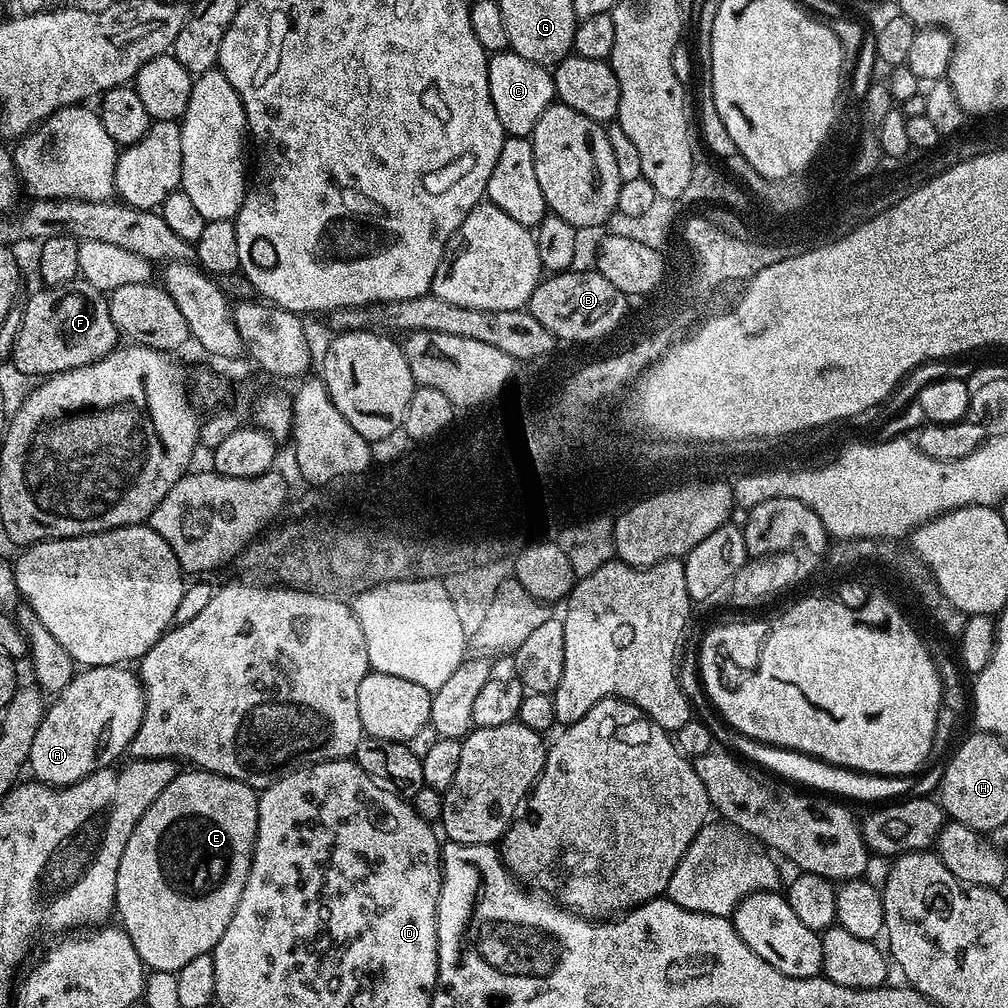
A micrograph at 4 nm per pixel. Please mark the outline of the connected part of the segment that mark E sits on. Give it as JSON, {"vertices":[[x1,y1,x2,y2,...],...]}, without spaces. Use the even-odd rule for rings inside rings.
{"vertices":[[184,771,168,783,166,790,154,798,150,810,142,814,118,862,114,912,117,917,120,915,119,927,134,942,138,958,152,972,178,973,186,962,207,956,215,948,226,926,230,926,234,910,238,910,242,890,246,890,258,830,257,789,216,772]]}

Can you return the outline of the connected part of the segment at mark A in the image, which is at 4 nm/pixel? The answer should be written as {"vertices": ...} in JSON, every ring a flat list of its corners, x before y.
{"vertices":[[111,664,97,668,85,667,77,671,61,692,55,693,56,700,47,705,38,734,34,734,34,746,30,746,27,767,41,784,51,784,54,788,64,788,67,784,78,782,103,768,113,767,121,759,123,752,132,747,134,734,142,724,144,713,144,686,139,675,131,672,131,667]]}

